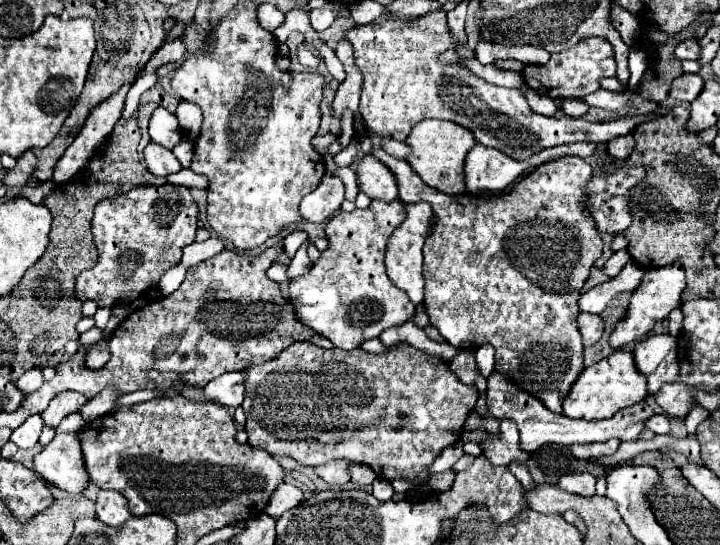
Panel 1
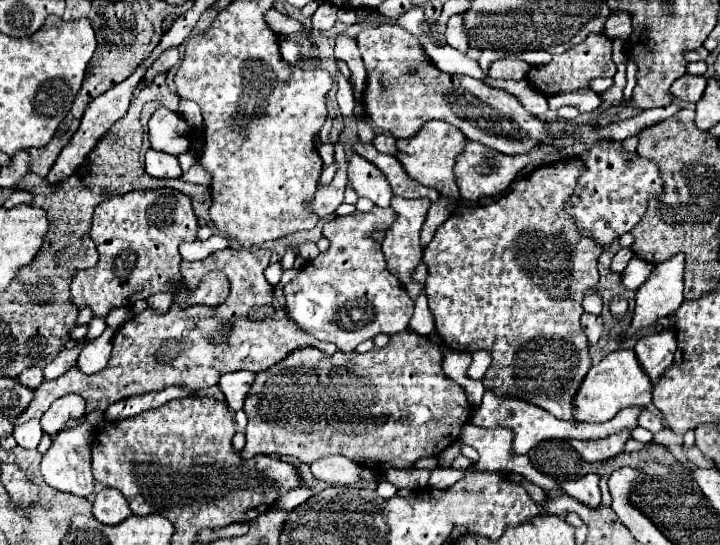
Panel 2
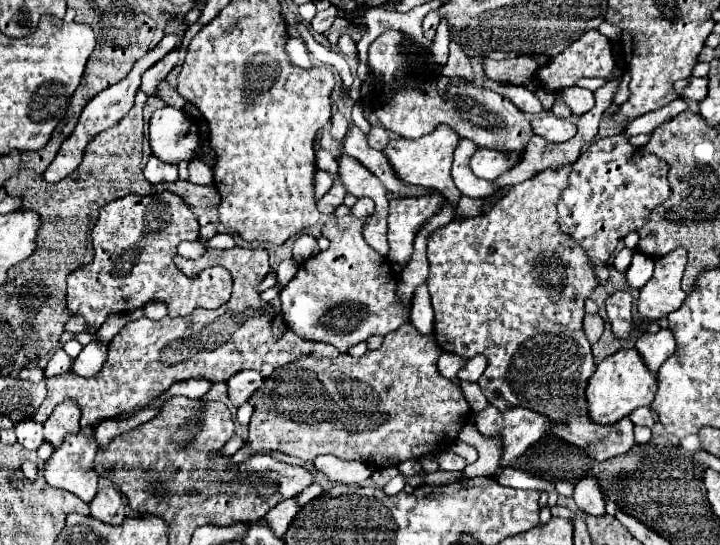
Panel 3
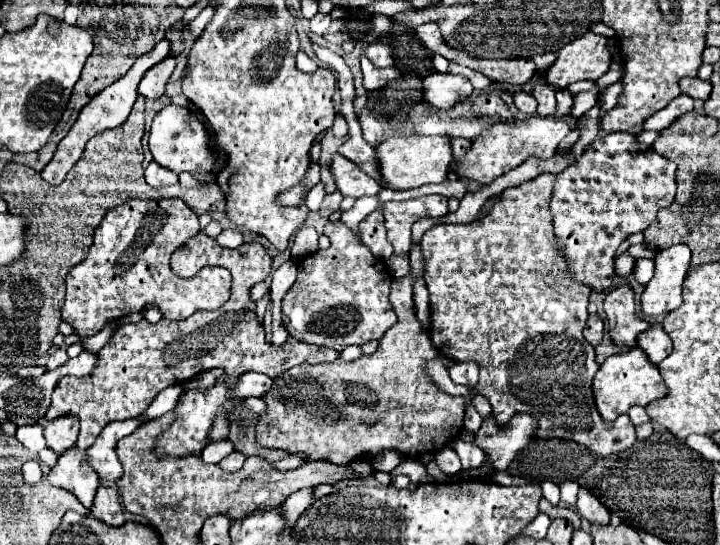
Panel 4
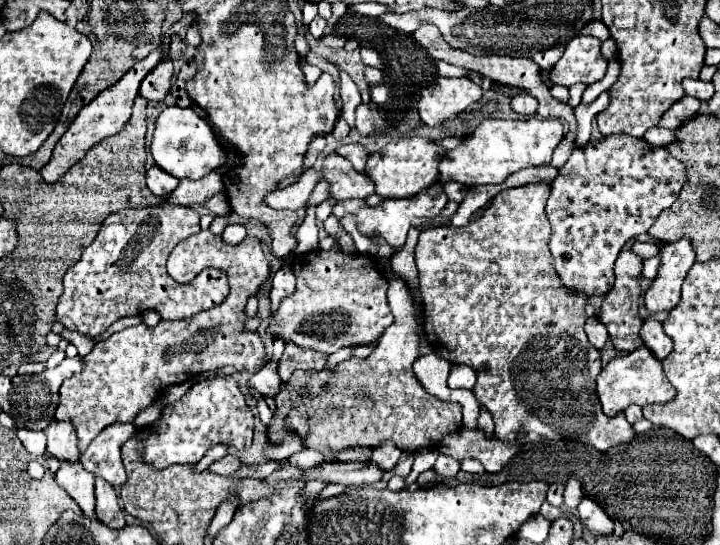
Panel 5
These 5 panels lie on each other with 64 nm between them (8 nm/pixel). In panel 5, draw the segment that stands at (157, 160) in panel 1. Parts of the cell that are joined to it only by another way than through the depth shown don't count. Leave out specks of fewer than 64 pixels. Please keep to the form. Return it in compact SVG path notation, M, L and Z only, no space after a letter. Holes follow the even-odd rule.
M156 164L146 172L146 182L148 182L148 188L154 192L154 194L166 194L170 190L174 190L178 186L178 178L176 176L170 176L168 172L162 172L162 168L158 168Z

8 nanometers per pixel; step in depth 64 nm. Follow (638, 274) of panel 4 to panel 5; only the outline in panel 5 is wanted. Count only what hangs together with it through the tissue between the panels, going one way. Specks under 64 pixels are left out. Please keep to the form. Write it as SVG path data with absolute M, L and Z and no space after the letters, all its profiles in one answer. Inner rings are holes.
M654 256L654 258L644 260L642 278L646 278L646 280L654 280L654 276L656 276L656 272L658 272L658 262L660 262L660 256Z

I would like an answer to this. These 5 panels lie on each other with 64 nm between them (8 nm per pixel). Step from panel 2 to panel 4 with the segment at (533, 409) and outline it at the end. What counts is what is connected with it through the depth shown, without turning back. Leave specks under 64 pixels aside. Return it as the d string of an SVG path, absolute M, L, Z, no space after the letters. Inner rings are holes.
M490 414L476 432L476 442L486 452L486 456L490 456L494 470L506 470L514 456L530 440L534 440L536 428L538 420L528 414L512 416L512 420L508 420L504 426L496 424L494 414Z

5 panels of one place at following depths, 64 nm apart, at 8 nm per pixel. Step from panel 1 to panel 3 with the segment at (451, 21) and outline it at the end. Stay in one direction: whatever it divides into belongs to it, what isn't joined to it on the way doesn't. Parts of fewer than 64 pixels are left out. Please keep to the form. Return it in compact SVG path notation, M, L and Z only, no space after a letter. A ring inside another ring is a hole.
M450 40L449 42L449 56L447 64L439 69L440 74L446 77L462 77L475 82L473 69L469 62L469 57L466 56L462 47Z

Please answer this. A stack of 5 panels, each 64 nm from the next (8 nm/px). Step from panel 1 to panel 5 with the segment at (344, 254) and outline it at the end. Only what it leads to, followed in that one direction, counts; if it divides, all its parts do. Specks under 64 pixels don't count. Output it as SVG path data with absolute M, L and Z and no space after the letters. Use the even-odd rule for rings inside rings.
M338 238L328 252L308 252L292 258L292 270L296 274L296 292L280 302L280 308L272 314L272 324L268 332L276 338L282 336L286 342L294 342L304 348L320 350L324 354L334 354L342 346L358 346L376 342L382 332L394 322L390 312L386 290L388 280L376 268L376 260L360 252L344 252Z

